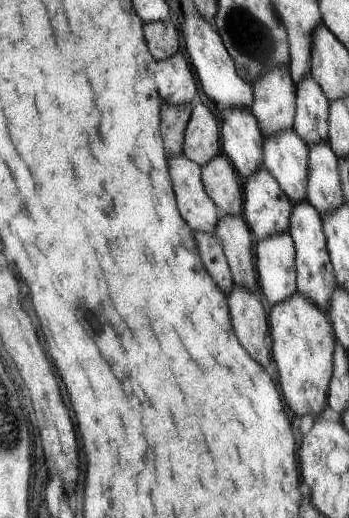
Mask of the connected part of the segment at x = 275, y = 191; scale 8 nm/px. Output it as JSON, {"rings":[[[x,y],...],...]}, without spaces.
{"rings":[[[264,168],[246,177],[242,217],[255,240],[284,233],[290,228],[291,203],[282,187]]]}

